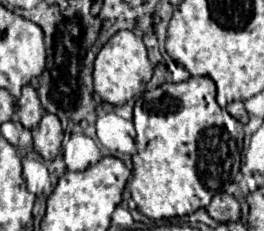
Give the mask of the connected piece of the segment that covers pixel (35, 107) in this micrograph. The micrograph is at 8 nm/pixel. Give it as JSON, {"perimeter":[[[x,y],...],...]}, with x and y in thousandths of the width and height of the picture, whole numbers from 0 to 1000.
{"perimeter":[[[91,372],[91,398],[83,398],[76,433],[61,442],[61,494],[91,554],[106,554],[106,563],[144,554],[152,511],[167,502],[167,468],[159,468],[144,407],[121,372]]]}

